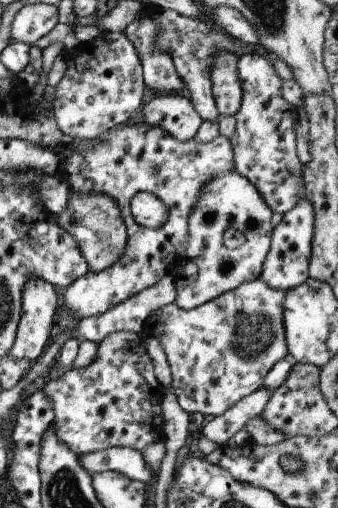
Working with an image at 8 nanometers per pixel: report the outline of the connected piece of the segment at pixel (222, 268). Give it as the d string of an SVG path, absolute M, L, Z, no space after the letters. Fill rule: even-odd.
M236 170L227 171L201 187L199 201L187 219L189 243L183 260L181 275L175 279L175 304L183 310L191 310L239 287L260 278L263 263L271 246L273 211L257 191L257 187ZM227 229L239 229L247 241L239 249L227 249L223 245L223 233Z

